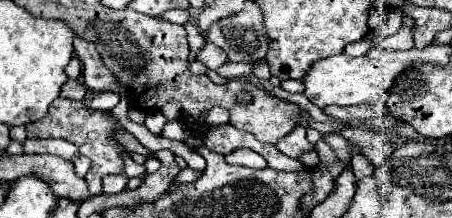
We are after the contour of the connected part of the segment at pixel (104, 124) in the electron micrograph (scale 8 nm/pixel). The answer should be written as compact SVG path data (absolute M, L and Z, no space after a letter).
M57 98L47 116L43 120L31 122L25 126L27 128L27 138L63 138L79 148L83 156L91 160L91 168L87 172L87 186L91 196L101 194L101 178L107 174L119 174L123 172L123 154L127 152L117 140L113 140L109 134L115 134L113 120L107 118L101 110L89 110L85 108L83 102L73 102L65 98Z

